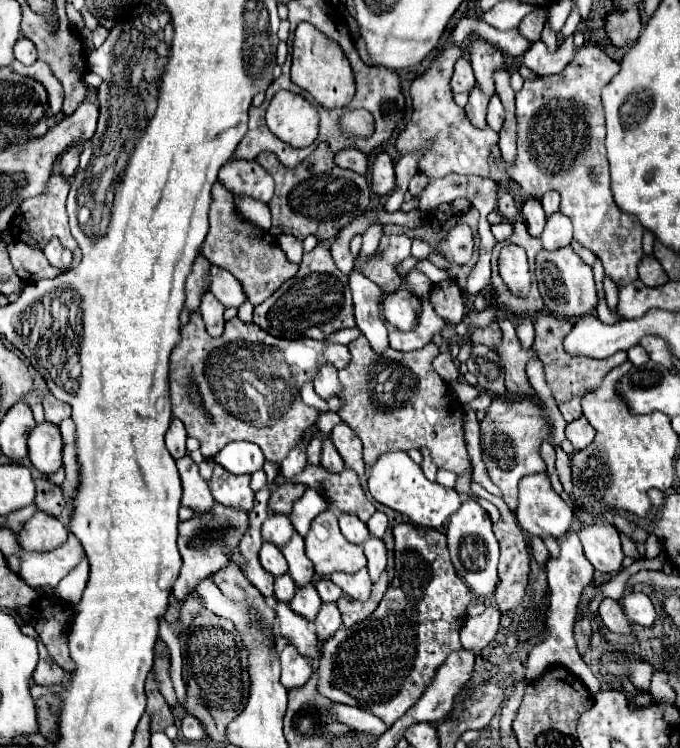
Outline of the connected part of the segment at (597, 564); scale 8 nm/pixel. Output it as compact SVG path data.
M595 522L591 526L585 526L579 532L579 538L587 560L593 564L597 572L603 572L603 574L619 572L625 554L615 526L605 522Z

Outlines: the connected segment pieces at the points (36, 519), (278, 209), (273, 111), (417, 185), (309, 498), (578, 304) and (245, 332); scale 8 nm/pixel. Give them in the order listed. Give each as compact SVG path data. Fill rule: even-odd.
M37 510L37 514L19 532L19 544L27 552L49 552L65 544L67 528L57 518Z
M319 144L317 150L305 158L297 168L285 168L273 154L259 154L257 162L273 176L275 196L269 202L273 226L281 226L285 234L291 234L299 240L313 234L319 240L335 238L337 232L347 226L361 210L367 210L371 190L365 182L365 176L343 170L333 162L333 152L327 144Z
M279 90L267 108L267 126L283 142L305 148L317 138L319 114L303 96Z
M418 171L417 174L415 174L413 178L411 178L408 191L413 197L418 197L428 183L429 178L422 172Z
M307 488L305 494L293 504L293 510L291 510L291 514L289 514L289 520L291 520L293 528L295 528L295 532L305 538L311 520L313 520L317 514L325 512L325 510L327 510L325 496L319 494L317 490Z
M571 246L555 250L555 252L541 250L537 256L537 264L535 264L535 278L539 282L539 292L541 292L541 298L545 302L545 308L561 320L577 320L581 316L591 314L597 308L599 298L595 294L591 266L587 266L573 252Z
M195 310L191 314L189 324L181 326L181 342L175 346L171 354L171 398L173 398L173 416L179 418L187 430L189 436L197 438L201 442L201 454L205 458L213 458L225 444L235 442L235 440L247 440L255 442L261 450L267 462L281 464L287 454L295 448L295 444L301 442L303 432L317 420L319 412L311 406L307 406L301 400L301 388L305 382L311 382L317 374L317 370L323 364L331 364L337 370L345 368L351 360L351 354L347 346L335 344L335 342L319 342L319 340L285 340L285 338L275 338L261 330L257 324L245 324L239 318L227 320L225 330L219 338L213 338L207 334L203 326L201 312ZM183 380L195 382L201 404L193 402L187 392L183 392ZM243 382L249 382L253 388L243 390Z

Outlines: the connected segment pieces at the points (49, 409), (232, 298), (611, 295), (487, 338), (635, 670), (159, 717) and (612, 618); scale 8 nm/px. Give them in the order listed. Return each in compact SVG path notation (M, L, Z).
M47 394L43 398L43 408L45 408L45 420L59 426L65 418L71 416L71 406L65 402L59 402L53 394Z
M213 266L209 268L209 290L217 296L219 302L223 302L223 306L235 306L239 308L241 302L245 302L245 294L241 290L241 284L237 282L237 278L233 278L233 274L229 274L227 270Z
M605 278L605 300L607 300L607 306L609 310L617 310L617 286L613 280Z
M497 322L489 324L487 328L477 328L477 330L471 334L471 342L485 344L485 346L489 346L489 348L495 348L495 346L501 342L501 330L497 328Z
M625 662L625 664L631 670L631 682L635 684L635 688L639 692L649 692L649 682L651 682L651 676L653 676L653 666L647 664L647 662L635 662L635 664Z
M153 672L145 680L145 694L147 694L147 710L145 712L151 716L151 732L161 732L173 724L173 714L171 714L169 704L165 702L165 698L159 692Z
M610 598L604 599L598 608L599 616L603 620L603 624L615 632L615 634L633 634L633 624L625 618L625 612L623 612L623 606Z

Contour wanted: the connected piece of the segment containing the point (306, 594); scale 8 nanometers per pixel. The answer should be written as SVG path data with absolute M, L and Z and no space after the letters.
M309 584L309 586L297 588L295 598L291 600L289 608L293 608L295 614L301 614L301 616L307 618L309 622L313 622L315 616L317 616L317 612L319 612L319 608L321 608L321 598L319 598L315 586Z

